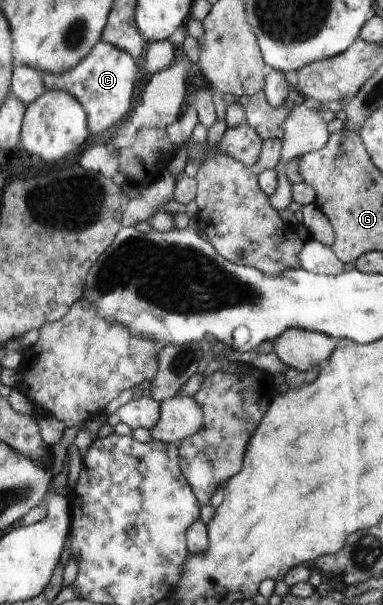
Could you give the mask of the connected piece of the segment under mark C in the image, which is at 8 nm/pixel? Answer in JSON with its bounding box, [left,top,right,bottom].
[43,39,138,135]

